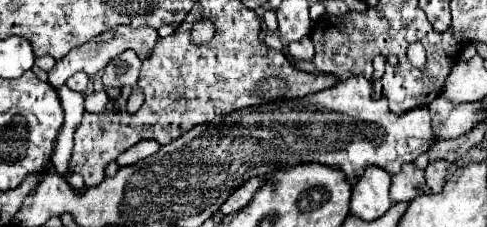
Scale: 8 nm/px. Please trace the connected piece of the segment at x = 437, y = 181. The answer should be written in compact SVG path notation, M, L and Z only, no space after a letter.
M446 160L430 162L426 168L426 190L424 190L424 194L438 194L444 188L446 172L448 172Z

